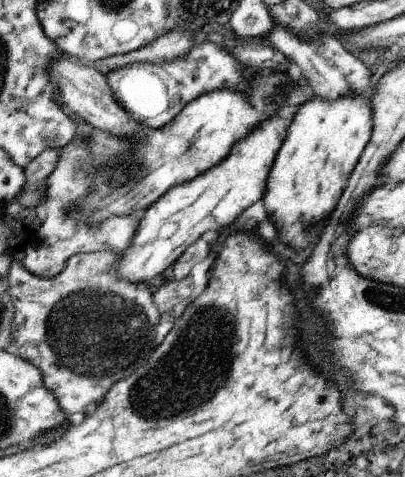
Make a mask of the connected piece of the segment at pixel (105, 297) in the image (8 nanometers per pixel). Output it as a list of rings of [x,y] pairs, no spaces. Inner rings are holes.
[[[98,251],[71,256],[67,267],[52,278],[28,272],[22,263],[12,261],[9,268],[10,293],[15,303],[15,339],[12,353],[31,361],[43,373],[44,384],[55,393],[65,413],[90,412],[103,403],[115,382],[126,380],[154,352],[156,326],[160,312],[144,283],[134,284],[118,277],[115,266],[120,256],[115,251]]]

